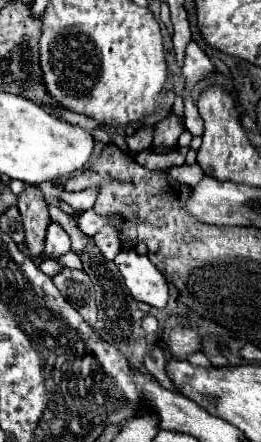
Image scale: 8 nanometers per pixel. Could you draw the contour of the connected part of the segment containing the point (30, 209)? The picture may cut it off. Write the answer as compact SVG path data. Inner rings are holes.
M26 186L26 192L18 196L18 210L24 222L24 234L26 234L26 250L32 260L40 260L44 254L44 238L46 228L50 226L50 214L48 204L42 196L42 192L36 186Z

